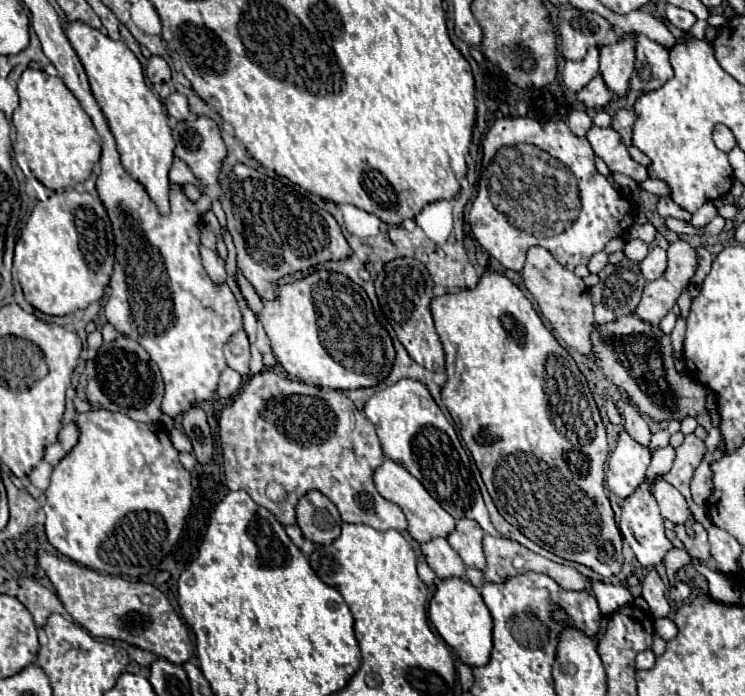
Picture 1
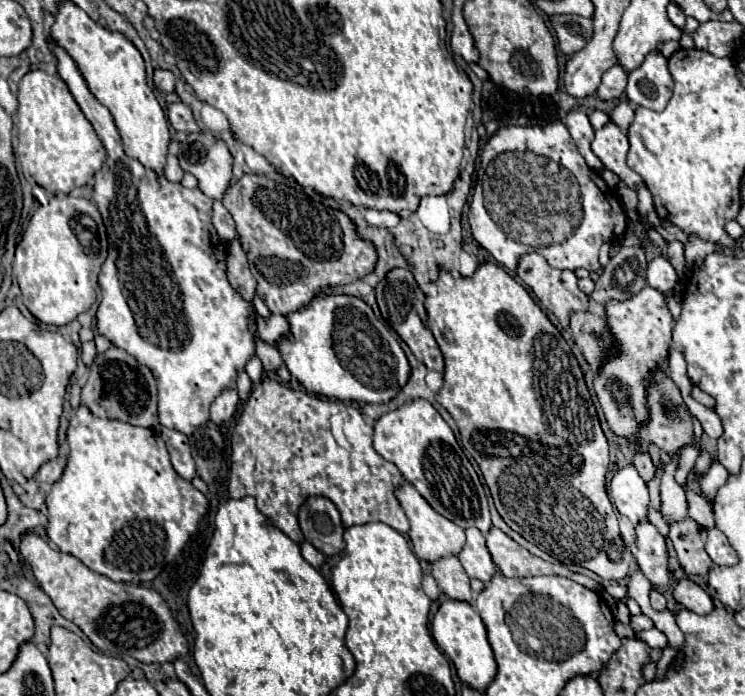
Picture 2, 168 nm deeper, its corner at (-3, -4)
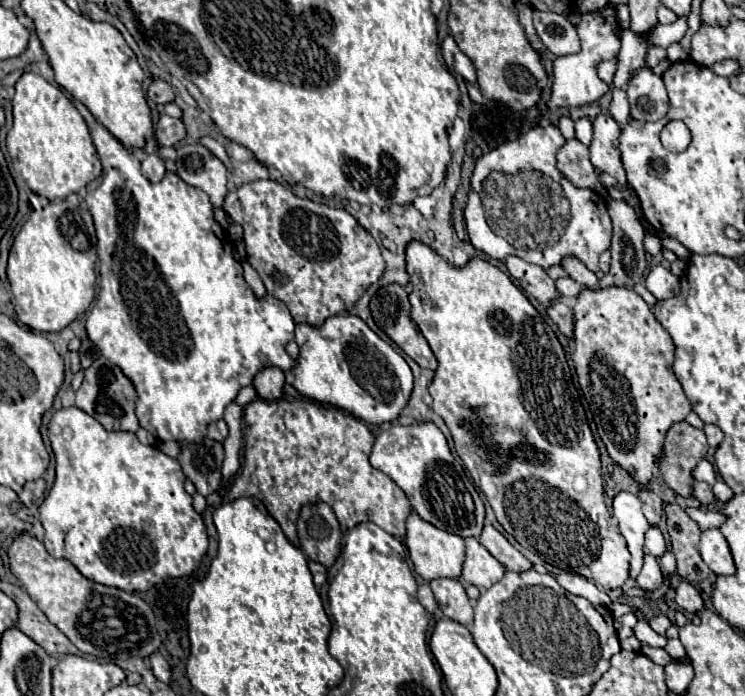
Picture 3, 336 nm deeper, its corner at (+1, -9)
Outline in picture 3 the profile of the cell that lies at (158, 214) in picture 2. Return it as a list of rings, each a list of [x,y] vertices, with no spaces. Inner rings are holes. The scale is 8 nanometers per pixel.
[[[96,119],[92,123],[88,123],[92,139],[94,139],[94,147],[98,151],[98,157],[102,161],[102,183],[90,191],[84,201],[94,217],[94,225],[96,225],[96,237],[98,237],[98,259],[100,259],[100,291],[98,291],[98,299],[96,305],[92,307],[88,319],[86,319],[86,333],[88,339],[98,345],[102,357],[110,359],[112,363],[116,363],[122,373],[132,381],[138,401],[136,401],[136,417],[140,427],[144,427],[148,433],[152,433],[156,439],[160,441],[200,441],[202,437],[206,437],[206,427],[212,421],[222,419],[224,409],[236,399],[238,391],[246,385],[252,385],[254,375],[264,369],[264,367],[278,367],[282,371],[288,371],[296,365],[296,359],[292,359],[286,351],[286,343],[294,339],[294,321],[292,315],[288,311],[288,307],[272,297],[266,295],[262,299],[258,299],[252,289],[248,287],[248,283],[244,281],[242,275],[242,265],[240,261],[236,261],[234,257],[234,245],[228,239],[226,231],[216,223],[214,219],[214,205],[210,203],[208,195],[192,185],[186,185],[176,173],[166,171],[164,179],[158,183],[148,181],[142,171],[140,171],[140,161],[134,159],[124,147],[122,143]]]

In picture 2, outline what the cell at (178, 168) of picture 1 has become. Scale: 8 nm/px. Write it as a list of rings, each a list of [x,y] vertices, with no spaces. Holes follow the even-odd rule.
[[[168,156],[168,164],[166,164],[166,168],[164,168],[164,176],[166,176],[166,180],[170,180],[170,182],[180,182],[180,180],[182,180],[184,172],[182,172],[176,156]]]

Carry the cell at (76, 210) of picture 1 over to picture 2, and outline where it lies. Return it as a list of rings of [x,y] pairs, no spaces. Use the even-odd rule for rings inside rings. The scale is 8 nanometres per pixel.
[[[52,196],[48,206],[40,206],[34,216],[30,218],[30,224],[16,246],[14,264],[14,276],[18,280],[22,298],[26,308],[44,324],[52,326],[64,326],[72,322],[78,314],[90,310],[90,306],[96,302],[96,288],[98,288],[98,274],[108,254],[108,240],[106,240],[106,228],[102,224],[102,216],[94,202],[86,198],[74,198],[74,196]]]

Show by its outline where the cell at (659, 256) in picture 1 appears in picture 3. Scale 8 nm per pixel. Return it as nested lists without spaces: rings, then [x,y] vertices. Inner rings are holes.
[[[656,265],[646,277],[646,289],[656,299],[670,299],[680,291],[680,281],[668,269],[664,269],[662,265]]]

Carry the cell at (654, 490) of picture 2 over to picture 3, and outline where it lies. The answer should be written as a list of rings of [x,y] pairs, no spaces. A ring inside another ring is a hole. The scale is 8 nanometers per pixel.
[[[656,527],[656,529],[648,529],[648,533],[646,533],[646,543],[644,543],[644,551],[648,553],[648,555],[652,555],[652,557],[656,557],[656,559],[660,559],[662,555],[664,555],[664,551],[666,551],[666,543],[664,543],[664,537],[662,537],[662,533],[660,533],[660,529]]]

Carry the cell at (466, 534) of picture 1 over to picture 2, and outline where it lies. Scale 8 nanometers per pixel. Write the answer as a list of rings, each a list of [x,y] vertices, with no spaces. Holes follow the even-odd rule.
[[[468,528],[466,530],[466,544],[460,550],[458,560],[462,562],[462,566],[464,566],[464,570],[470,578],[478,578],[484,584],[490,582],[490,578],[496,574],[496,566],[490,558],[484,536],[478,528]]]

